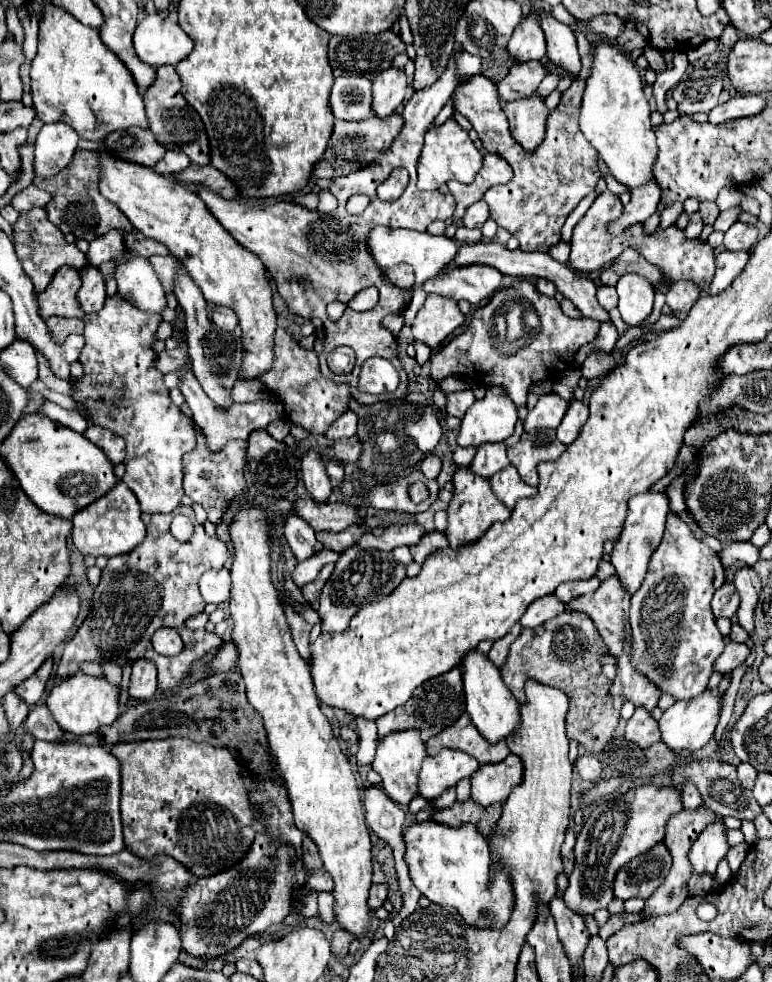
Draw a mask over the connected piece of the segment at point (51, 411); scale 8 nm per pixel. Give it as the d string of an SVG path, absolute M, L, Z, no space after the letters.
M43 400L41 408L43 408L43 414L47 418L51 418L51 420L55 420L55 422L59 422L59 424L75 430L75 432L85 432L87 430L87 420L81 414L77 414L75 410L65 410L65 408L49 402L49 400Z

